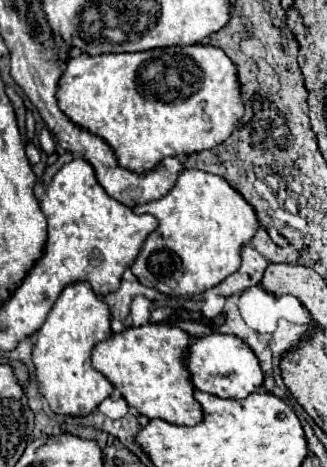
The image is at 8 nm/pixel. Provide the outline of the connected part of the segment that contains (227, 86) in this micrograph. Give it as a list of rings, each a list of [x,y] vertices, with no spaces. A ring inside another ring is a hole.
[[[211,45],[163,47],[97,57],[79,55],[67,61],[67,69],[59,77],[57,103],[77,127],[101,137],[113,149],[117,163],[133,173],[149,173],[163,157],[191,155],[217,147],[233,133],[237,121],[243,117],[237,69],[221,49]]]

